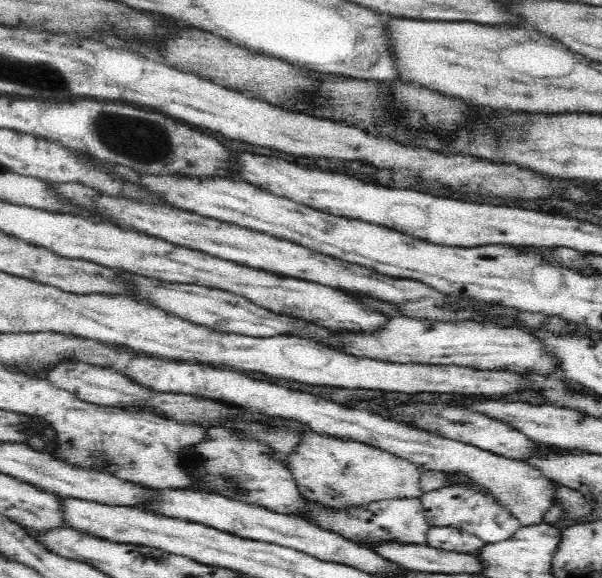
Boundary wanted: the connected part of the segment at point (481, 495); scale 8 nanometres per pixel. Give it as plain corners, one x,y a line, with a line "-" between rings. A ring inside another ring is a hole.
463,482
448,488
425,492
420,500
429,526
457,527
457,529
478,537
486,544
505,541
521,527
518,520
509,513
509,510
497,503
493,496
475,482

